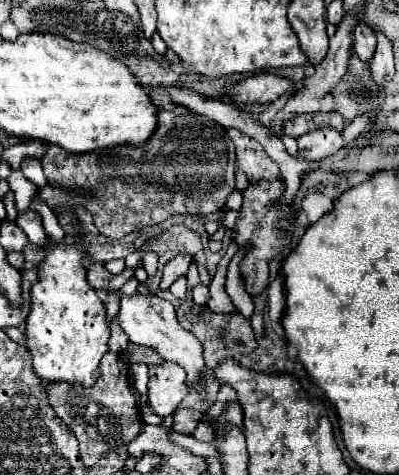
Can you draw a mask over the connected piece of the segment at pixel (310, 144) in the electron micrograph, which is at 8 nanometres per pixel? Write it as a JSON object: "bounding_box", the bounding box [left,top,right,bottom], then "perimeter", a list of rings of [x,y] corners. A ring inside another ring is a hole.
{"bounding_box":[297,129,343,159],"perimeter":[[[319,129],[309,131],[297,139],[301,159],[323,159],[335,155],[343,147],[343,131],[337,129]]]}

